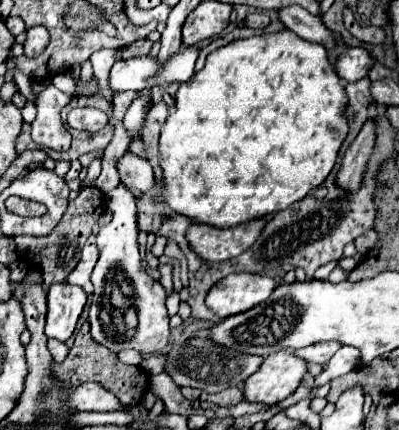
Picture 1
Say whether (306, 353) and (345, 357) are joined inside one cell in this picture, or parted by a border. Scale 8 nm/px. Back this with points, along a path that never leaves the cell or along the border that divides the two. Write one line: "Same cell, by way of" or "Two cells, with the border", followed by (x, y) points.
Two cells, with the border (324, 366), (327, 366), (327, 363), (331, 360), (331, 357), (333, 357), (333, 355), (342, 346)

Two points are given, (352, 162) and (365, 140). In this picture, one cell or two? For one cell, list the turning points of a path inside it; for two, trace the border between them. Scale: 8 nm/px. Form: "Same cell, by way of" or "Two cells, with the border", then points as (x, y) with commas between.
Same cell, by way of (355, 165)

